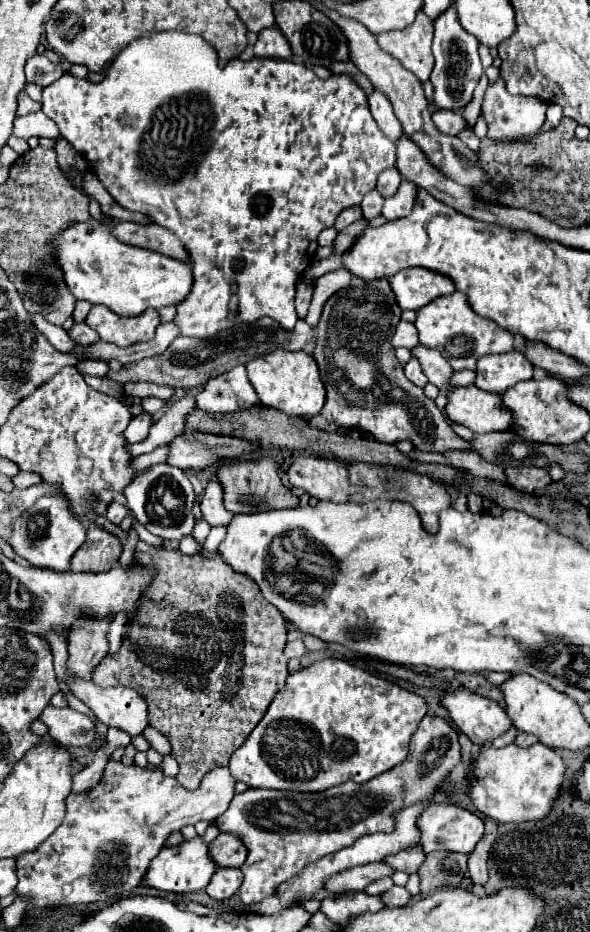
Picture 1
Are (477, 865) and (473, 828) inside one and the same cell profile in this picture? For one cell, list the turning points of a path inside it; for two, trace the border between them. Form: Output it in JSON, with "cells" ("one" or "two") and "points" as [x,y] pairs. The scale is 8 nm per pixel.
{"cells":"two","points":[[468,854],[471,854],[473,852],[473,849],[475,849],[475,845],[478,845],[478,842],[481,840],[481,837],[483,836],[484,821]]}

